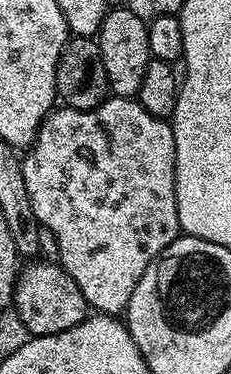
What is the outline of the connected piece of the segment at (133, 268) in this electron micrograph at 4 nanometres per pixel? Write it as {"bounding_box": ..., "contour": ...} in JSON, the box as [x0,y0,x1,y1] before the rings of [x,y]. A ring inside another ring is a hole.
{"bounding_box":[20,97,182,317],"contour":[[[110,97],[104,99],[95,109],[86,111],[61,105],[50,111],[48,117],[41,122],[41,127],[37,130],[37,138],[33,140],[27,154],[29,156],[24,156],[20,162],[24,184],[27,185],[27,194],[31,201],[31,209],[34,210],[40,226],[46,227],[54,234],[57,242],[56,258],[61,267],[73,278],[75,285],[79,285],[79,293],[83,293],[86,304],[94,312],[114,317],[120,316],[124,312],[125,306],[131,301],[131,293],[135,289],[135,285],[139,285],[139,277],[143,277],[147,265],[151,261],[155,261],[159,257],[159,253],[163,253],[163,249],[167,249],[167,245],[171,245],[171,241],[175,241],[178,235],[182,234],[175,197],[175,133],[172,122],[169,119],[160,119],[147,113],[147,109],[143,109],[143,105],[137,102],[136,98]]]}

